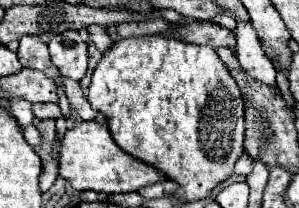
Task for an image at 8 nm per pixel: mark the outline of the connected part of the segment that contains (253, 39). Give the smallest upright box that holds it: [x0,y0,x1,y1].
[237,22,277,88]

